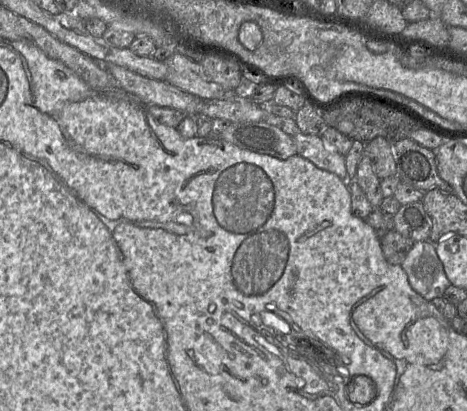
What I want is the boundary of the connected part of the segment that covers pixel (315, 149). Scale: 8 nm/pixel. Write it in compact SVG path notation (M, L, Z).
M299 133L292 137L297 154L308 159L316 167L347 179L345 157L330 148L319 135Z

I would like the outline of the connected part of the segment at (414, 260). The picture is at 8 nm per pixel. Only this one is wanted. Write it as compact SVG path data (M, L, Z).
M430 240L414 243L401 266L411 287L428 301L442 297L451 285Z

